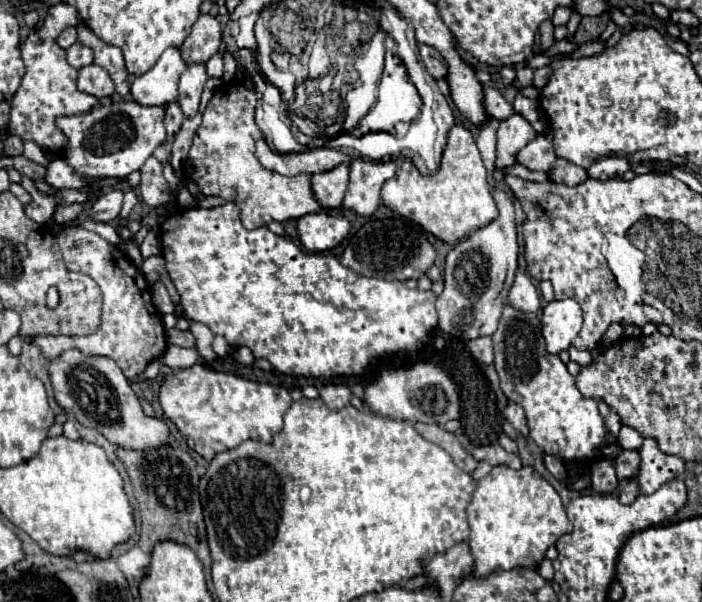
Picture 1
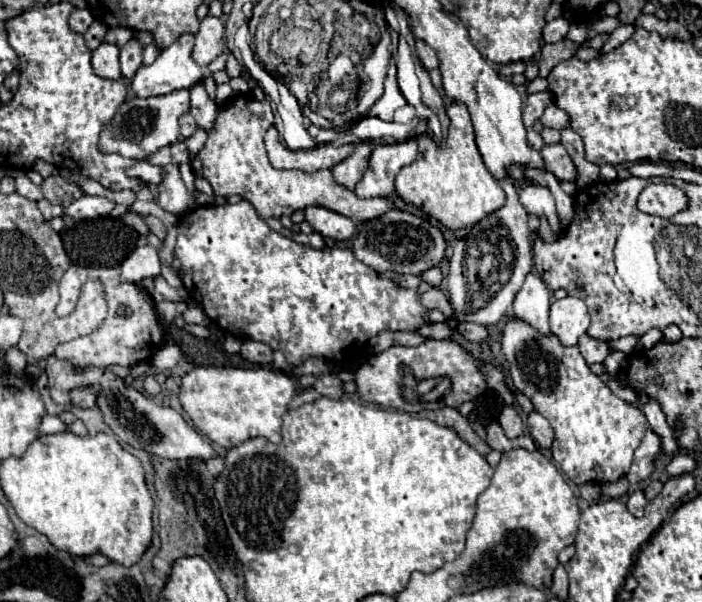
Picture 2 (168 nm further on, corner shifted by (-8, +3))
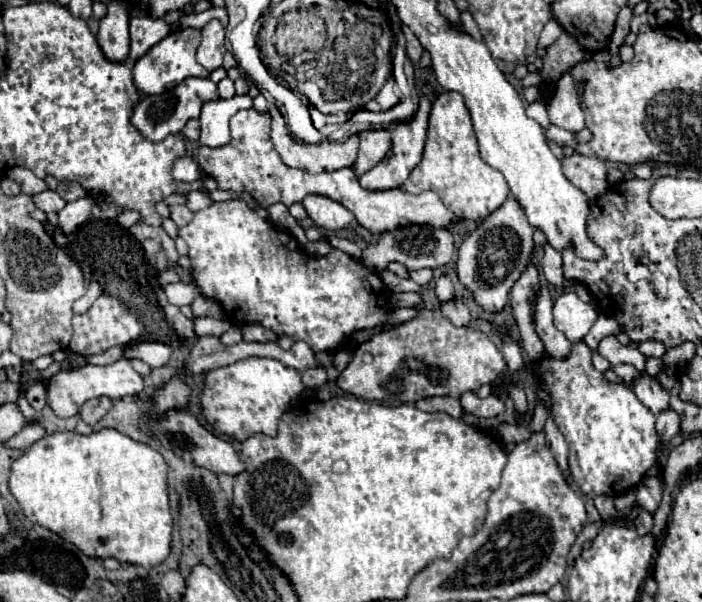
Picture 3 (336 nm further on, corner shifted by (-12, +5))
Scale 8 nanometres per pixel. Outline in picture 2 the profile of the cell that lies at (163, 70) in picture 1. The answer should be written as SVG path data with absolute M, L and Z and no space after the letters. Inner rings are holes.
M182 35L178 41L174 41L168 49L164 49L156 61L148 67L140 67L130 83L132 91L138 95L138 97L158 97L158 95L168 95L172 91L178 91L178 89L190 89L192 85L200 83L202 77L204 77L204 71L200 65L196 65L196 61L192 59L192 47L194 47L194 35Z

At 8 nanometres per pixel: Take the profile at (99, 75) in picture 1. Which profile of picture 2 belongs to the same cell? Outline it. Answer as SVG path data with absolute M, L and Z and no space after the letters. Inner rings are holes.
M102 43L96 51L92 51L92 67L98 77L118 81L120 65L118 65L118 47L114 43Z

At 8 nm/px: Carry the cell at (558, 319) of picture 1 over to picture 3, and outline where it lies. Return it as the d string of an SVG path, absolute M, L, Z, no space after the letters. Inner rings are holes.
M562 293L554 301L554 325L572 341L582 341L598 315L576 293Z

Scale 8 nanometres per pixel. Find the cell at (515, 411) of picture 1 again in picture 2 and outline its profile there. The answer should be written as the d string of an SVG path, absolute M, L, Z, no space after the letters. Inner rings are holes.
M536 411L528 413L526 425L528 425L528 431L540 449L548 449L552 445L552 427L540 413L536 413Z

